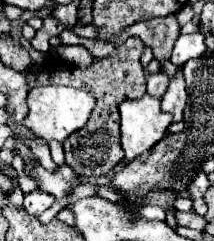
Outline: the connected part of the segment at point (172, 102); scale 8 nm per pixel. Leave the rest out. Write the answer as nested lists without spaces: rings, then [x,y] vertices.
[[[178,71],[178,75],[174,79],[170,79],[168,91],[162,95],[162,111],[170,113],[174,121],[180,121],[184,107],[186,107],[186,99],[188,99],[186,83],[182,77],[182,71]]]

